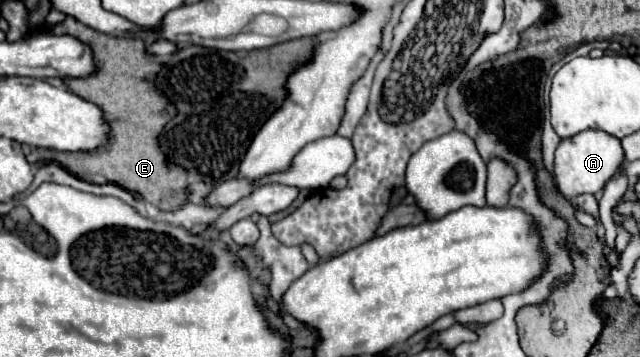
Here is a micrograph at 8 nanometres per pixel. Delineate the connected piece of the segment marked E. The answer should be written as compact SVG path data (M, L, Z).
M67 17L63 23L51 27L51 31L57 35L69 33L93 49L97 73L83 79L67 79L67 85L75 95L93 101L105 111L105 119L111 125L111 141L107 147L101 147L93 153L61 153L35 149L35 159L55 161L77 177L101 175L105 181L117 183L127 191L141 195L145 201L163 211L181 209L187 203L187 171L179 165L171 165L169 169L165 153L159 145L161 129L177 115L177 109L173 107L173 103L169 103L169 99L165 99L165 95L161 95L161 91L157 91L157 87L149 79L143 79L145 75L157 77L157 71L161 69L159 63L151 63L153 57L147 53L147 43L139 37L119 37L93 31L73 17Z

